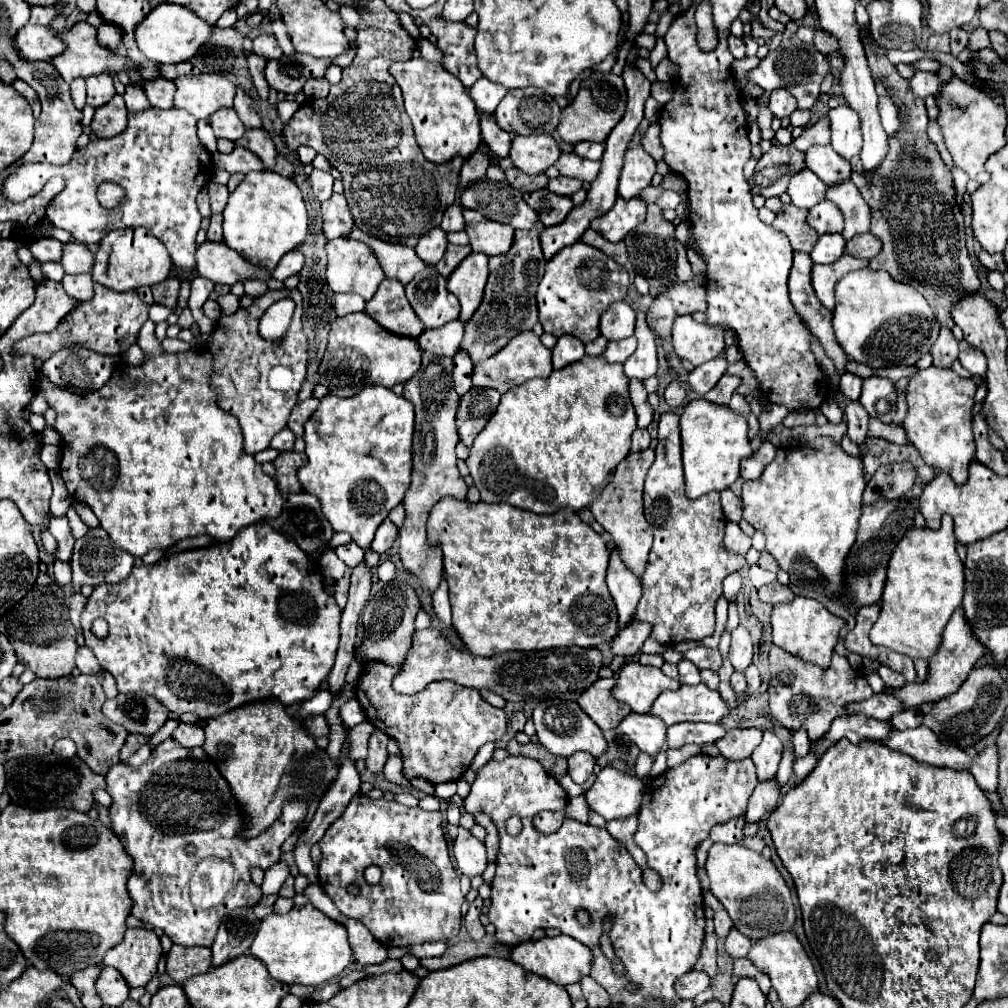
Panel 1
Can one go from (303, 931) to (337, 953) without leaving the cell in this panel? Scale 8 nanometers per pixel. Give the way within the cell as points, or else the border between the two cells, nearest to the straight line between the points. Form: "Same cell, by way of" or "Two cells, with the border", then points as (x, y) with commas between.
Same cell, by way of (318, 941)

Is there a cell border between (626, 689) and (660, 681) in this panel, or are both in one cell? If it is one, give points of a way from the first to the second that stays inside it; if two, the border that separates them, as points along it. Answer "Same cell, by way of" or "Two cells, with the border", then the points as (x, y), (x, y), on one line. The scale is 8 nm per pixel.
Same cell, by way of (646, 690)

